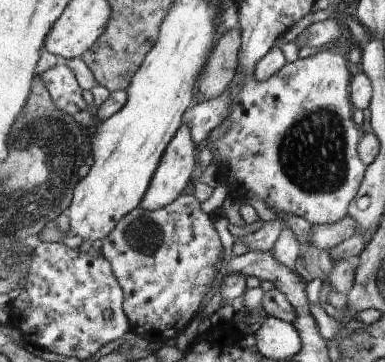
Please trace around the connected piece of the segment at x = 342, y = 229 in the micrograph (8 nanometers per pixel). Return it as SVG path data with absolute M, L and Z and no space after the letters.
M348 215L342 221L333 224L312 224L310 245L330 251L356 234L356 221Z

